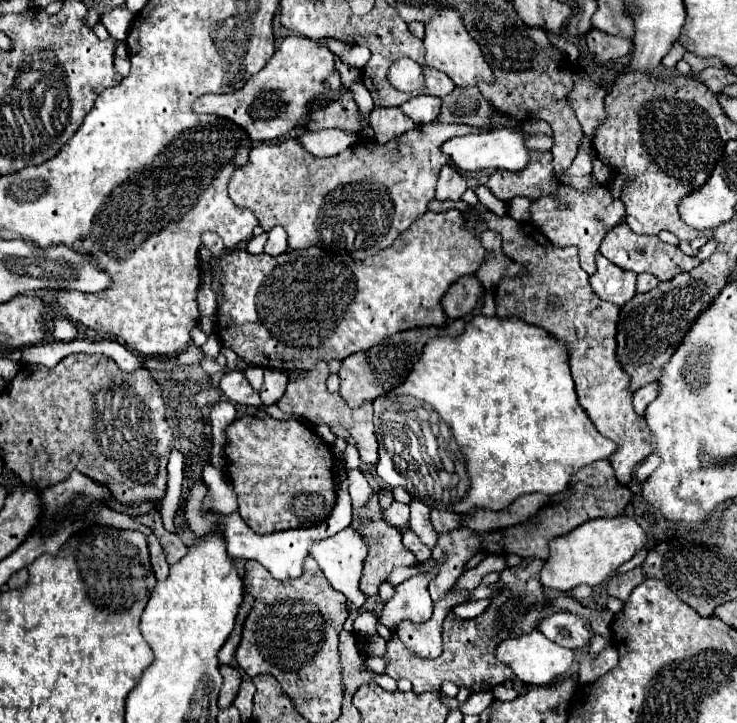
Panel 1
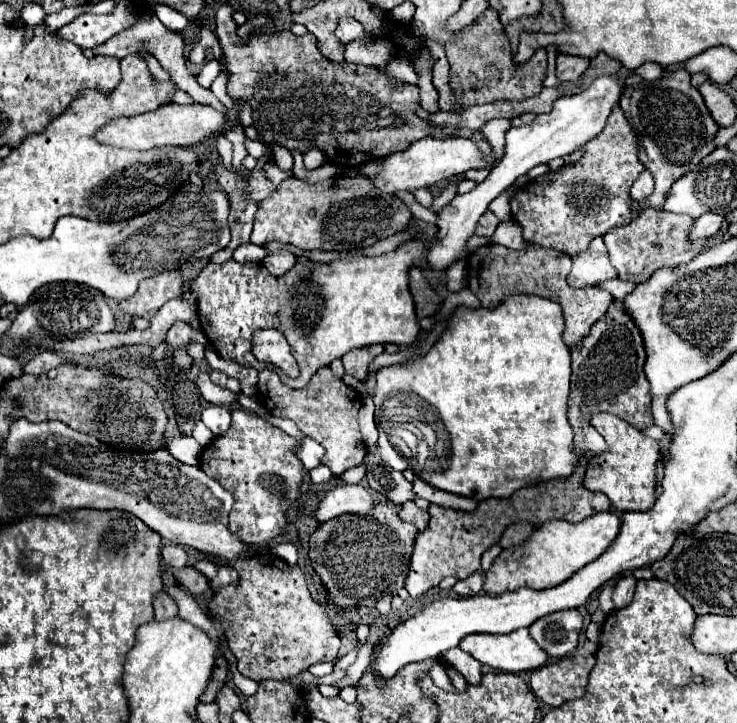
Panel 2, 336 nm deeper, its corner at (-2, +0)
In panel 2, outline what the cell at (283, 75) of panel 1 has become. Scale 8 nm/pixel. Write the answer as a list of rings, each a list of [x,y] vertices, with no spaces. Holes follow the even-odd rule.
[[[172,102],[158,110],[144,112],[140,116],[112,120],[96,134],[96,138],[104,144],[112,144],[118,148],[150,150],[150,148],[158,148],[158,146],[192,146],[212,134],[222,134],[228,128],[232,128],[232,122],[226,118],[226,114],[220,114],[212,106],[198,104],[198,102],[194,102],[194,104],[174,104]]]

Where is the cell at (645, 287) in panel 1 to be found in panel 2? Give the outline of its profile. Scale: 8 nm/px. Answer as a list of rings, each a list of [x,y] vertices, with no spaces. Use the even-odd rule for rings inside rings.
[[[614,278],[614,280],[606,280],[602,284],[598,284],[600,288],[608,290],[616,300],[624,300],[634,288],[636,284],[634,282],[628,282],[628,280],[620,280],[620,278]]]

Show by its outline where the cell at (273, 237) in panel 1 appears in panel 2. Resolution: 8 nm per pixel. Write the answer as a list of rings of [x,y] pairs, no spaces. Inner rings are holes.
[[[276,250],[276,252],[268,252],[262,264],[268,268],[270,274],[282,276],[294,266],[294,262],[296,262],[296,256],[290,250]]]

